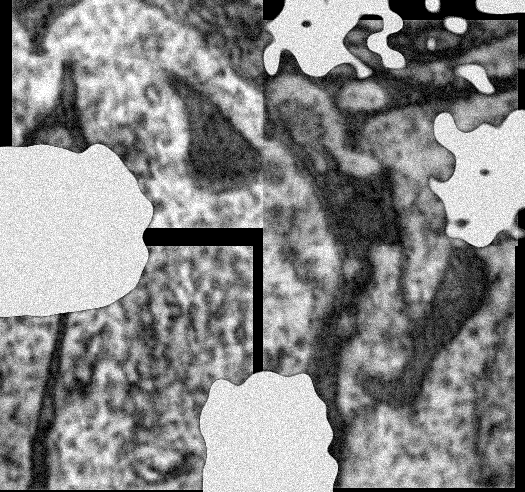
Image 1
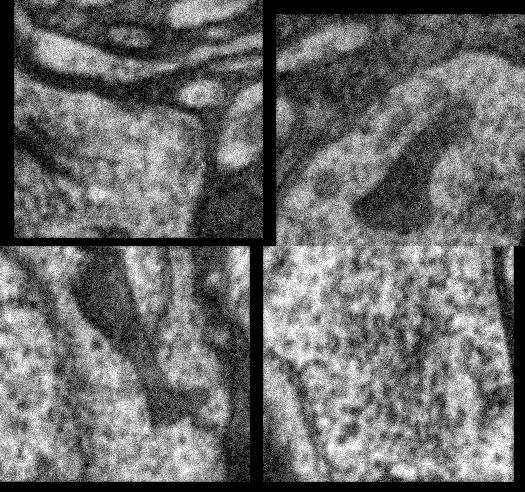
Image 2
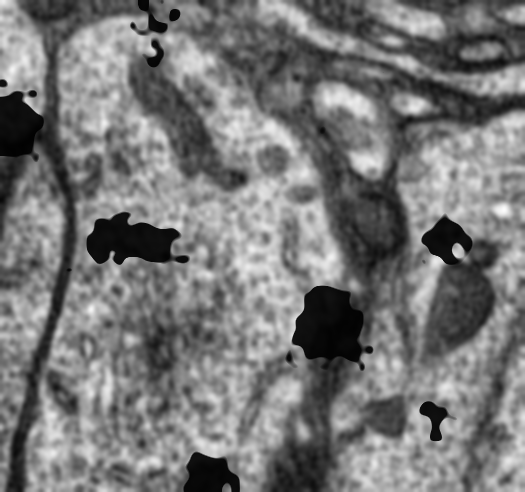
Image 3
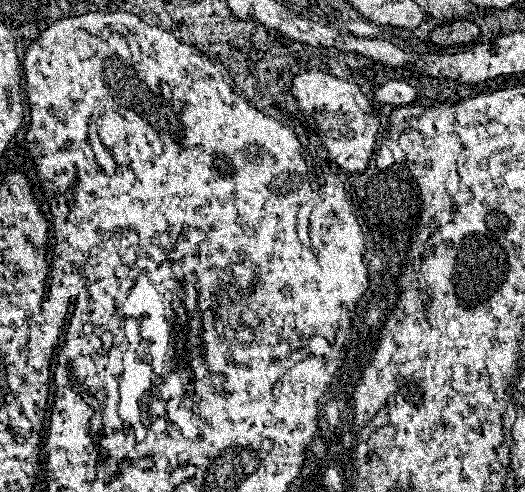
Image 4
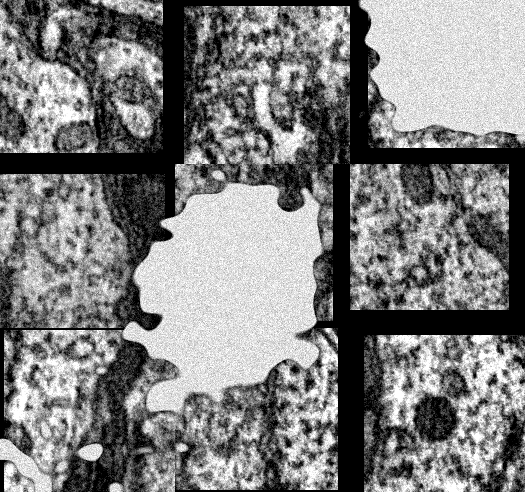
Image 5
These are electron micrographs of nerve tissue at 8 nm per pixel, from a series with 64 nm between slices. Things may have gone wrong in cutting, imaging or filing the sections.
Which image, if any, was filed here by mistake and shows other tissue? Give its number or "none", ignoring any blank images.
none

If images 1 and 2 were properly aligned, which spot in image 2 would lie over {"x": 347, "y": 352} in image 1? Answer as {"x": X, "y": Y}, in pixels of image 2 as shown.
{"x": 222, "y": 364}

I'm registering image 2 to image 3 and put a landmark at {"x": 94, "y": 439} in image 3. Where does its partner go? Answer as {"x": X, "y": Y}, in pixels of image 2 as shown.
{"x": 460, "y": 451}

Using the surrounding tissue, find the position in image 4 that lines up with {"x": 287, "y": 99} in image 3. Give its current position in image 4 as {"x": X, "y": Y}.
{"x": 261, "y": 92}

